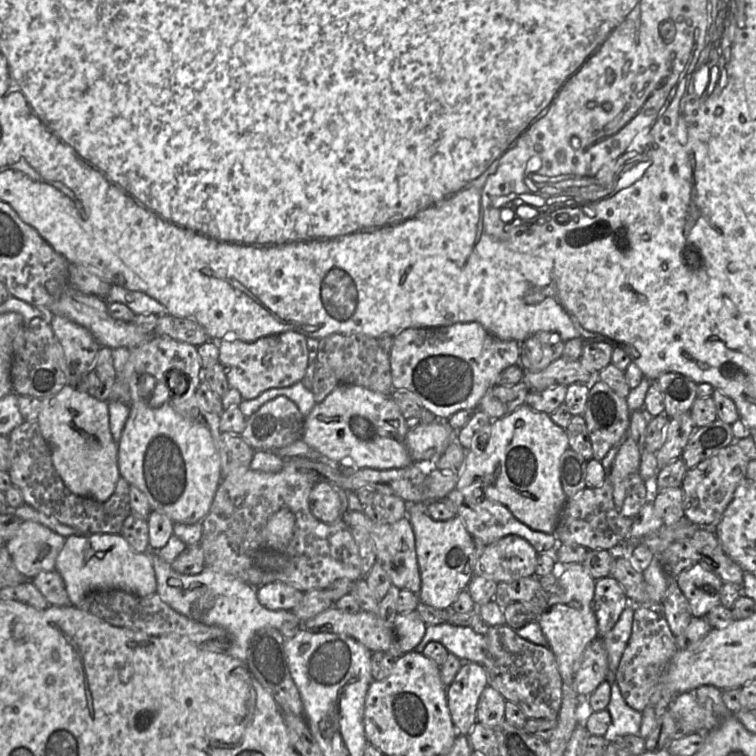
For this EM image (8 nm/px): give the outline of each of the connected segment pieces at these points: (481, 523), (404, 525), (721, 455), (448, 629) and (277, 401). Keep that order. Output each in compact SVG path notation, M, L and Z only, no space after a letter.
M458 489L450 491L443 500L454 506L456 516L463 521L465 528L473 537L475 545L488 545L509 534L514 534L527 540L538 554L552 553L558 545L558 540L554 533L544 533L529 528L517 520L510 510L499 502L487 498L465 497Z
M348 511L343 517L343 520L350 528L360 527L368 533L374 545L376 561L380 562L387 571L395 587L400 590L409 590L416 594L419 593L421 578L417 563L415 537L411 524L406 516L392 524L379 524L370 520L363 511Z
M733 442L694 468L687 470L680 486L683 491L684 518L701 527L713 527L732 501L734 492L746 473L749 461L743 450Z
M447 622L427 625L425 635L415 651L423 652L428 642L439 642L449 653L454 654L463 662L475 662L483 666L487 637L476 633L470 626L456 626Z
M278 396L246 419L240 436L254 450L277 450L302 438L304 420L294 402Z

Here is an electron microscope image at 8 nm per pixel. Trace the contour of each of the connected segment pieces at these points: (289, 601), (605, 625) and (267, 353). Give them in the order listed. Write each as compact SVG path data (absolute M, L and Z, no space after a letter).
M270 582L257 588L259 603L269 610L291 611L302 600L303 594L282 582Z
M608 576L596 580L592 609L597 620L599 637L613 628L629 603L625 590L615 578Z
M294 331L261 337L255 341L223 338L218 343L219 363L224 367L228 384L239 391L243 400L251 400L270 388L289 387L301 382L308 366L306 337Z

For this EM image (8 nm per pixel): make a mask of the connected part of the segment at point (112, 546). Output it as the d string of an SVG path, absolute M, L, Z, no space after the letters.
M121 534L70 535L59 552L55 570L61 575L70 605L79 605L91 592L117 589L138 597L156 593L157 582L149 552L135 551Z

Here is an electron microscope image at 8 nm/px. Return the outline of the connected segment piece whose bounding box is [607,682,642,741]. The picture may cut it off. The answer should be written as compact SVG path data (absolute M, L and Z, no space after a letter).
M616 682L610 683L611 694L607 710L611 716L610 739L623 738L625 735L639 735L642 713L631 708L624 700Z

